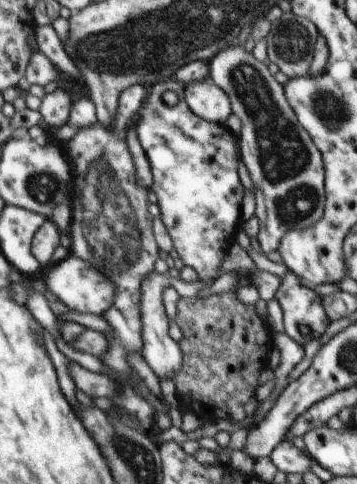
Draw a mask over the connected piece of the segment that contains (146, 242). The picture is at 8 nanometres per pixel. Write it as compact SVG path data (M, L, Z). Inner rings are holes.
M135 84L122 91L118 101L118 114L107 128L95 124L90 128L77 130L77 135L64 142L66 155L74 162L76 175L79 175L79 193L72 199L73 207L71 231L72 246L70 255L83 258L101 268L118 290L110 310L102 316L111 324L114 333L107 336L108 351L99 358L109 369L121 373L131 373L141 380L129 367L126 355L130 351L142 351L142 321L140 312L141 286L143 278L153 274L155 261L159 257L157 243L153 236L153 217L147 210L149 189L139 185L131 154L127 151L127 121L141 107L146 96L146 88Z

